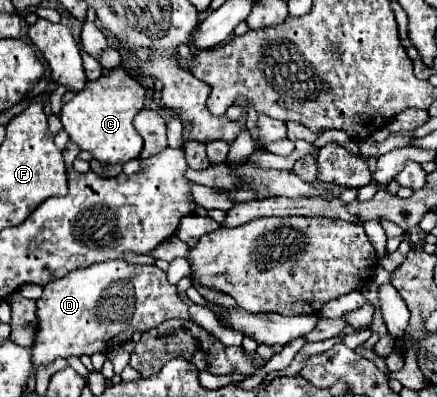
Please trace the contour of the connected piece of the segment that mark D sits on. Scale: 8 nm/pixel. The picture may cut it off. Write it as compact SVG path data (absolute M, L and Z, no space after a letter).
M108 259L94 263L86 269L70 271L62 279L54 279L44 287L42 297L38 303L38 343L34 343L32 359L34 365L50 363L58 357L70 357L70 355L92 355L94 351L112 351L116 345L126 343L132 339L134 331L148 331L152 327L158 327L162 321L178 317L186 319L188 307L180 301L176 287L168 283L166 273L160 271L156 265L132 265L120 259Z

